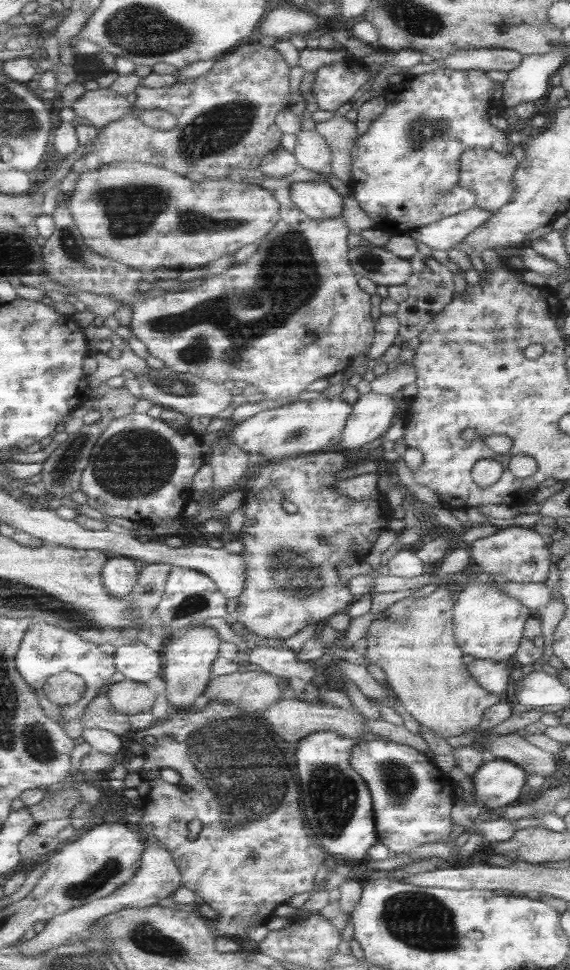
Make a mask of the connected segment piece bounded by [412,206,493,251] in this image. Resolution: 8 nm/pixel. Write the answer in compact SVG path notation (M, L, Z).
M476 206L456 216L439 220L434 224L412 231L412 236L436 250L456 249L478 227L482 227L493 214L492 211Z

